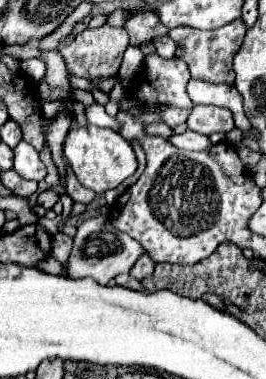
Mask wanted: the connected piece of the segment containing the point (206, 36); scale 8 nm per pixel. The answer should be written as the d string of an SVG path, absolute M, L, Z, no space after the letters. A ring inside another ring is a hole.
M235 19L223 27L211 29L211 31L195 31L193 27L175 27L169 29L169 37L175 41L177 51L175 57L183 59L191 71L193 79L209 81L209 83L227 83L233 85L235 73L233 73L233 57L239 51L243 37L245 37L247 25L243 19Z

